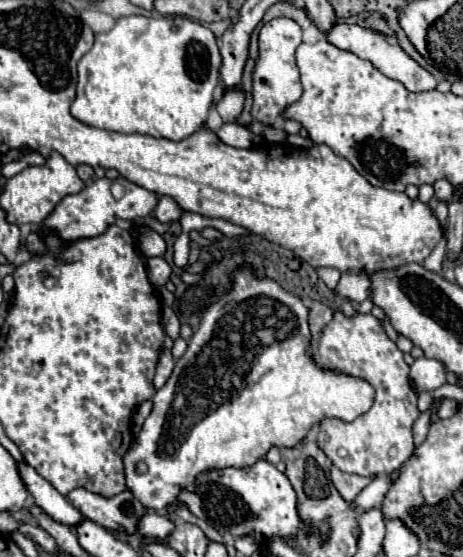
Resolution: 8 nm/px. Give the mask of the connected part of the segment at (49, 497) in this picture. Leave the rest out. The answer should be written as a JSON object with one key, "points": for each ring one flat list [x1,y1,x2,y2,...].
{"points":[[16,463,20,479,26,485,26,491,34,497,34,505,40,507,48,517,54,521,66,525,66,527,78,527,82,523,82,513,68,503,64,495,60,495,44,477,36,473,34,467,28,463]]}

